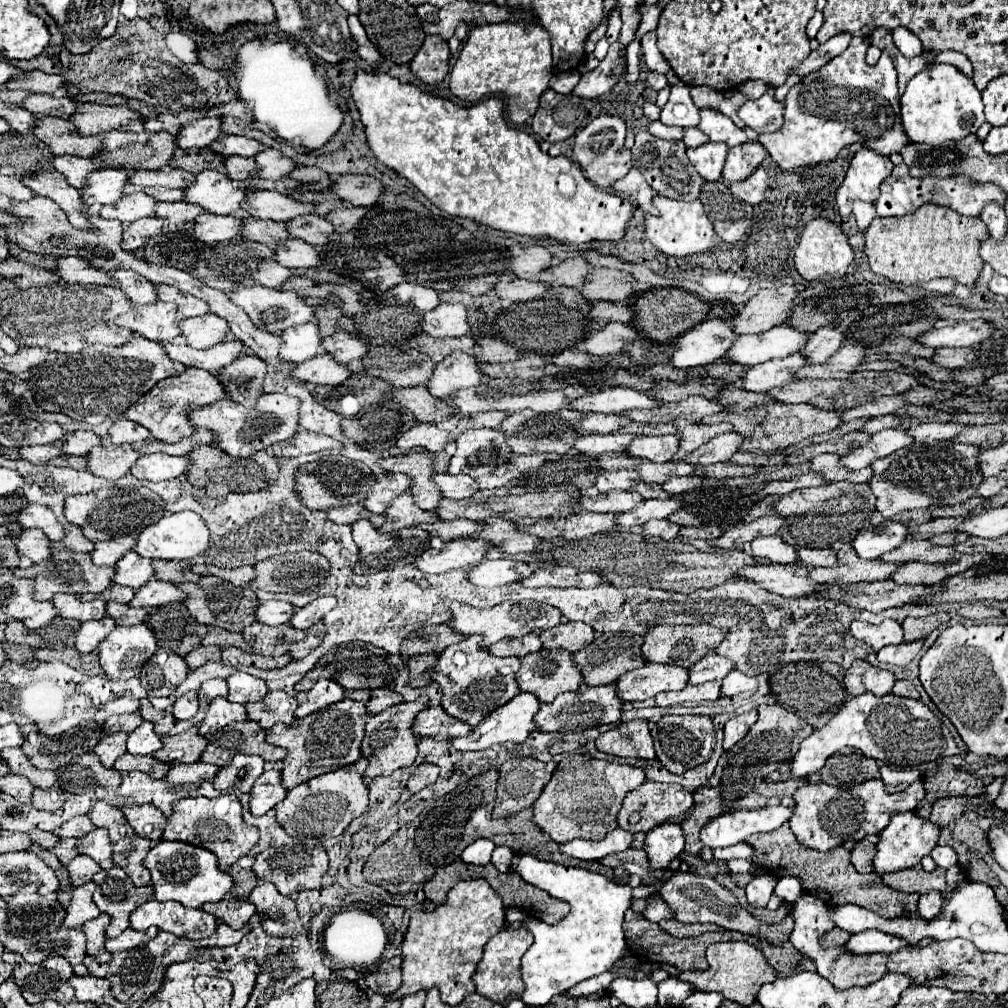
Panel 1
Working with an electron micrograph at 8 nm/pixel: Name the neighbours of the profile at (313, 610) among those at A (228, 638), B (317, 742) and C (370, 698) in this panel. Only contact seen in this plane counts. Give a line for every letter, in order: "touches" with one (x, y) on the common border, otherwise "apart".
A: apart
B: apart
C: apart

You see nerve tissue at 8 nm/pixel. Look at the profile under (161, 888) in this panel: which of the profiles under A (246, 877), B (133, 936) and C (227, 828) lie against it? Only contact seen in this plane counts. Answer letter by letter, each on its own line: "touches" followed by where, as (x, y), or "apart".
A: touches (231, 879)
B: apart
C: touches (199, 847)

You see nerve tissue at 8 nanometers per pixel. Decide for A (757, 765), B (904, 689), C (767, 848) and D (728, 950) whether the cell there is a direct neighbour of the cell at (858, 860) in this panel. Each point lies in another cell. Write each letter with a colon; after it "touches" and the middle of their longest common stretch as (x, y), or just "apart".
A: apart
B: apart
C: touches (854, 865)
D: apart

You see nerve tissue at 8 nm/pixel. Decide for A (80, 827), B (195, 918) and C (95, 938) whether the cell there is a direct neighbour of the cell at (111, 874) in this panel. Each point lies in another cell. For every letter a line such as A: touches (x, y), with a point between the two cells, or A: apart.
A: apart
B: touches (136, 908)
C: touches (109, 924)

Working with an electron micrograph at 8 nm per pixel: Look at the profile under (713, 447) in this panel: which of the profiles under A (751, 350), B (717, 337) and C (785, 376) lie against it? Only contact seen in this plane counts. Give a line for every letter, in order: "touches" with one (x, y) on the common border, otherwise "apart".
A: apart
B: apart
C: apart

